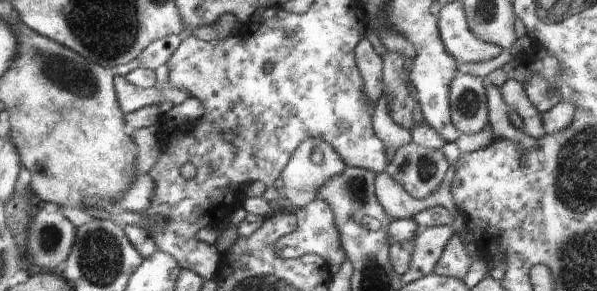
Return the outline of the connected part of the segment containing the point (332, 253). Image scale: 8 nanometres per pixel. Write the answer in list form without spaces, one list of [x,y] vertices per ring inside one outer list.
[[[314,199],[307,203],[302,211],[296,212],[296,216],[297,228],[293,232],[279,234],[275,238],[275,254],[286,259],[298,258],[303,254],[318,254],[330,265],[331,273],[335,274],[345,261],[346,253],[342,249],[330,207],[327,206],[325,201]]]

